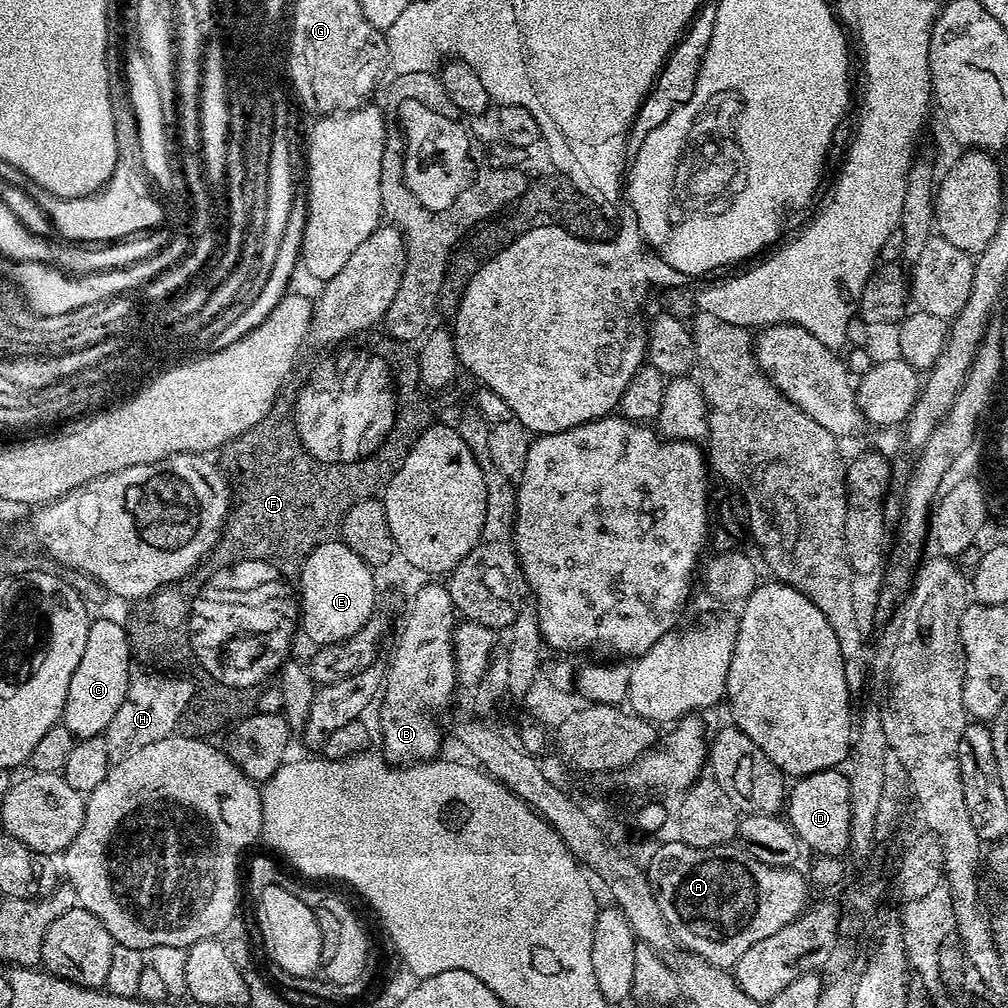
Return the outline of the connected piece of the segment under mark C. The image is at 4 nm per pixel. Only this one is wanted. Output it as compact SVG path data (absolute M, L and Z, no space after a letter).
M93 619L88 625L82 662L78 662L78 670L74 670L74 678L70 678L70 690L66 690L66 706L62 717L66 730L70 730L77 740L107 733L110 718L118 714L118 706L122 706L126 698L130 683L128 660L130 662L130 649L124 628L118 626L118 622Z

